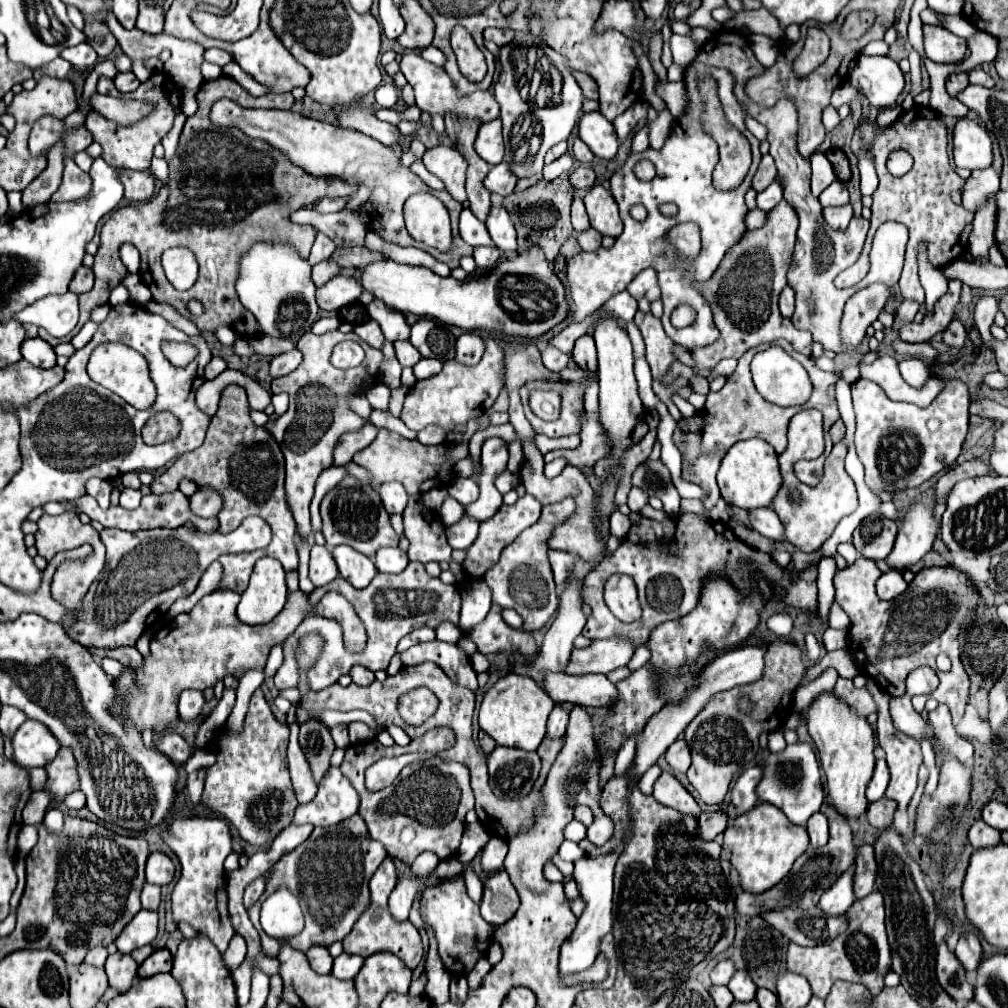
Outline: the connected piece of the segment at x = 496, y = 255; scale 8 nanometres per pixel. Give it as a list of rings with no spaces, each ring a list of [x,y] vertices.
[[[496,246],[474,248],[474,260],[476,260],[478,268],[494,268],[500,258],[502,258],[502,252]]]

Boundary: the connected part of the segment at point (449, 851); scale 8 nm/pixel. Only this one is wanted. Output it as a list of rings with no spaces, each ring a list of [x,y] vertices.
[[[378,740],[358,742],[346,748],[346,758],[340,770],[348,778],[352,778],[352,784],[360,794],[358,814],[364,818],[370,836],[382,842],[392,858],[398,858],[408,866],[424,850],[434,852],[440,860],[450,858],[460,844],[460,836],[466,826],[464,816],[470,808],[474,808],[468,768],[456,760],[432,756],[428,760],[408,764],[404,772],[400,772],[400,776],[396,778],[396,782],[392,782],[388,788],[380,792],[370,792],[364,786],[364,770],[382,756],[394,754],[392,750],[400,754],[400,746],[384,748]]]

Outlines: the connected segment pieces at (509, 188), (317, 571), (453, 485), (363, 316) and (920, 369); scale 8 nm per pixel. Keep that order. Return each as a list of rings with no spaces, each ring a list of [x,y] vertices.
[[[500,162],[496,166],[490,168],[486,180],[484,180],[484,186],[494,192],[494,194],[500,194],[500,196],[508,196],[514,192],[516,188],[516,174],[510,170],[510,164],[508,162]]]
[[[312,546],[310,552],[310,580],[316,588],[330,584],[334,578],[338,578],[338,566],[324,546]]]
[[[454,478],[450,484],[448,484],[448,494],[452,498],[456,498],[462,506],[468,506],[476,500],[478,496],[478,482],[474,478]]]
[[[354,302],[342,307],[339,315],[342,320],[354,326],[363,324],[370,319],[366,307],[360,302]]]
[[[908,358],[900,362],[900,374],[910,386],[922,388],[932,378],[932,368],[920,358]]]

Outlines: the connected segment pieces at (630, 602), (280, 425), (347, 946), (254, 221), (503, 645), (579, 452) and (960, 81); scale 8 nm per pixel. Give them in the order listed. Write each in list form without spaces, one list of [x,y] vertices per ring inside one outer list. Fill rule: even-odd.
[[[612,574],[604,584],[604,600],[610,611],[622,622],[640,618],[640,604],[634,580],[626,574]]]
[[[332,330],[322,336],[306,332],[298,340],[296,348],[304,352],[302,364],[294,372],[272,380],[272,394],[280,394],[280,392],[290,394],[290,406],[280,418],[270,420],[264,428],[280,444],[282,454],[286,458],[286,496],[288,496],[288,504],[292,508],[292,514],[298,526],[298,534],[306,538],[310,534],[308,506],[314,496],[314,484],[320,472],[332,466],[332,448],[336,446],[338,436],[344,432],[356,432],[366,424],[364,418],[360,418],[358,414],[350,410],[348,396],[352,396],[354,392],[364,392],[370,386],[374,386],[380,380],[378,378],[380,366],[386,358],[380,350],[362,342],[354,332],[342,334],[340,330]],[[342,340],[354,340],[366,350],[366,358],[358,368],[338,370],[330,364],[332,348]],[[364,382],[366,382],[366,388],[364,388]]]
[[[388,856],[380,864],[380,868],[376,870],[376,874],[370,880],[370,906],[358,918],[358,922],[352,928],[352,932],[342,940],[342,944],[344,944],[344,952],[348,952],[348,954],[360,954],[362,958],[372,956],[372,954],[382,952],[382,950],[390,950],[400,960],[404,960],[404,964],[408,968],[414,970],[420,964],[422,956],[424,956],[424,946],[422,946],[422,940],[420,940],[420,934],[418,934],[416,926],[410,920],[404,920],[404,922],[394,920],[392,914],[390,914],[390,910],[388,910],[388,896],[394,890],[396,880],[398,880],[396,866],[394,866],[392,858]]]
[[[220,76],[216,80],[208,80],[202,84],[200,88],[200,96],[198,96],[198,112],[194,116],[190,116],[184,124],[184,130],[182,130],[182,136],[180,136],[180,148],[178,148],[178,154],[176,154],[176,160],[172,160],[170,164],[170,182],[168,182],[168,192],[166,192],[166,198],[160,198],[160,194],[146,202],[144,206],[142,204],[128,204],[128,206],[122,206],[118,210],[114,210],[110,214],[110,218],[106,220],[106,224],[102,226],[102,232],[100,232],[100,248],[94,256],[94,276],[96,276],[96,282],[94,282],[94,288],[86,294],[80,294],[80,322],[78,326],[64,338],[54,338],[54,336],[48,336],[48,332],[44,328],[40,328],[40,338],[46,340],[50,346],[58,346],[62,342],[70,342],[70,338],[82,328],[84,322],[90,320],[90,314],[96,306],[102,306],[102,304],[108,304],[108,296],[112,292],[112,288],[116,288],[118,284],[124,279],[128,271],[123,265],[120,259],[120,246],[124,242],[130,242],[138,248],[138,252],[142,254],[142,280],[146,282],[146,286],[150,288],[152,292],[152,298],[156,302],[164,302],[164,304],[170,304],[172,308],[178,310],[178,314],[182,314],[184,318],[190,318],[202,332],[208,330],[208,332],[214,332],[216,326],[220,324],[226,324],[230,326],[236,334],[240,334],[242,338],[254,338],[260,334],[260,330],[256,328],[256,320],[254,316],[240,304],[238,300],[238,294],[234,290],[234,284],[238,280],[238,266],[240,266],[240,258],[256,244],[256,242],[270,242],[270,244],[292,244],[296,246],[300,252],[300,258],[308,258],[310,254],[310,248],[314,244],[314,238],[292,238],[292,234],[288,234],[288,216],[298,210],[298,208],[304,208],[304,206],[310,206],[314,202],[318,202],[320,198],[324,196],[330,196],[330,198],[340,198],[340,196],[350,196],[354,194],[358,188],[352,188],[350,184],[344,184],[342,180],[316,180],[310,176],[312,182],[306,184],[304,180],[304,190],[302,192],[296,192],[296,180],[294,180],[294,192],[292,192],[292,164],[286,156],[282,156],[282,152],[276,152],[270,144],[264,144],[262,140],[252,140],[248,136],[244,136],[240,130],[236,128],[212,128],[210,120],[208,120],[208,112],[210,112],[210,106],[220,100],[220,98],[232,98],[234,102],[238,102],[240,106],[244,108],[280,108],[280,110],[290,110],[292,104],[294,104],[294,96],[290,92],[286,94],[264,94],[264,96],[250,96],[240,84],[236,84],[232,78],[228,76]],[[174,246],[184,246],[188,250],[194,252],[198,264],[200,264],[200,274],[198,274],[198,280],[196,284],[186,290],[186,292],[178,292],[171,284],[168,284],[166,276],[164,276],[164,270],[161,264],[162,252],[166,248],[174,248]],[[188,300],[200,300],[204,304],[204,316],[190,316],[190,312],[186,310],[186,302]]]
[[[492,604],[488,616],[474,628],[474,642],[482,654],[500,652],[500,650],[520,650],[522,654],[536,654],[536,644],[528,632],[510,628],[502,616],[502,608]]]
[[[588,416],[582,424],[580,432],[580,446],[576,450],[556,449],[544,454],[545,463],[552,462],[556,458],[566,458],[572,466],[594,466],[596,460],[608,456],[612,450],[612,444],[608,440],[606,430],[602,428],[598,416]]]
[[[958,72],[958,74],[950,74],[946,80],[946,90],[950,96],[956,96],[956,92],[964,90],[968,86],[968,74],[966,72]]]

